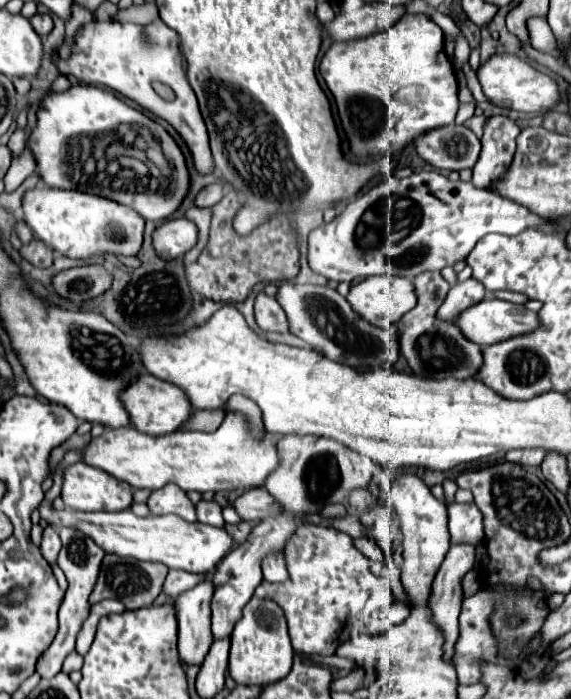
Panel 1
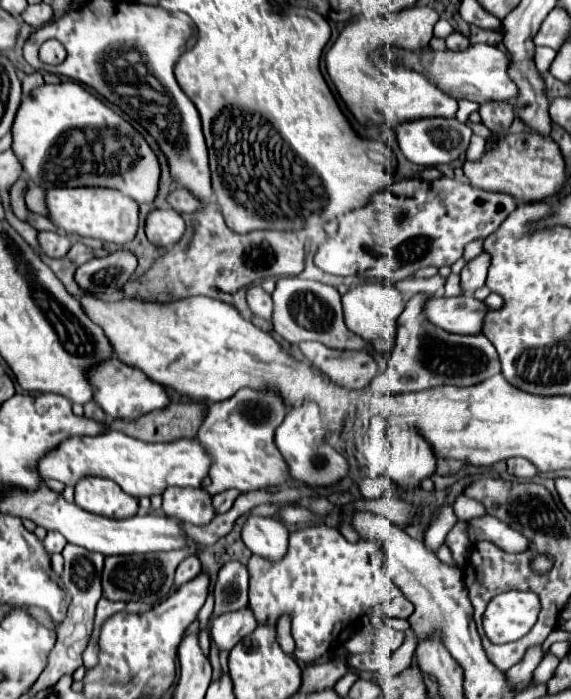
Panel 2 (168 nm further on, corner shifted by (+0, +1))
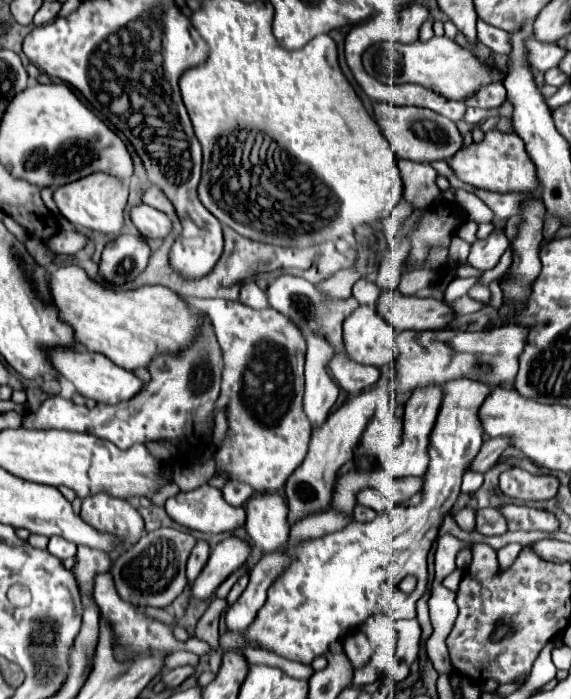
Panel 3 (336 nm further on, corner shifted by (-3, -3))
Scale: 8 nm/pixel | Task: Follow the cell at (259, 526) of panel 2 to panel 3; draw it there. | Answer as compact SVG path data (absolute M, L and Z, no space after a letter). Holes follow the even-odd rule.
M260 494L250 498L244 524L250 540L264 552L278 552L290 536L288 504L278 494Z

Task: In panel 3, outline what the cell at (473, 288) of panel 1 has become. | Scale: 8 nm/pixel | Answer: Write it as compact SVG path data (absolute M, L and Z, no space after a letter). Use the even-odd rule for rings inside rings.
M492 232L486 240L472 244L472 250L470 250L470 256L468 256L468 264L478 268L480 272L492 270L498 264L498 260L504 254L504 250L508 248L508 244L510 242L504 236L504 232L500 232L500 234Z

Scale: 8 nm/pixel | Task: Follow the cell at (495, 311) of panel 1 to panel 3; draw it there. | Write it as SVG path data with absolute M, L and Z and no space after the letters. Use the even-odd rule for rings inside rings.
M382 292L378 308L380 314L396 328L396 332L442 330L456 318L452 306L448 306L444 300L402 296L398 292Z

